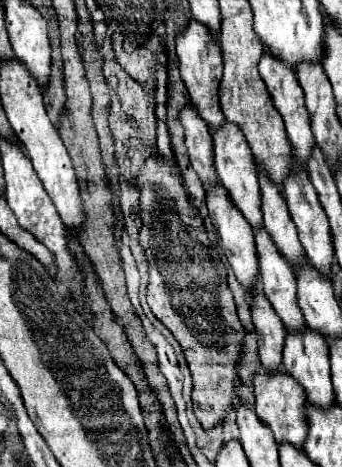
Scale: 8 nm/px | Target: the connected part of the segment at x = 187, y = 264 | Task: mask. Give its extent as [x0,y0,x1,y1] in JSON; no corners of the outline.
[133,151,243,429]

